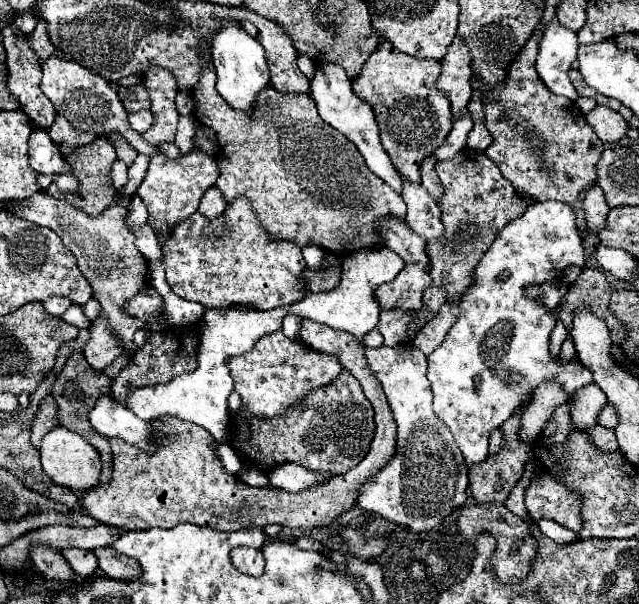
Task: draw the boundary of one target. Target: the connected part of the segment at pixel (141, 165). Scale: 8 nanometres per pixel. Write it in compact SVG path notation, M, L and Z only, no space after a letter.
M139 155L135 159L135 163L129 167L129 183L123 189L119 189L119 191L125 193L125 195L133 195L137 191L139 183L143 181L145 173L147 173L147 165L149 165L149 157L147 155Z

